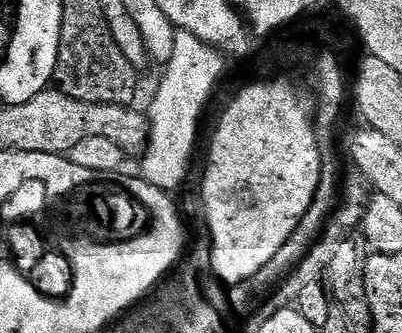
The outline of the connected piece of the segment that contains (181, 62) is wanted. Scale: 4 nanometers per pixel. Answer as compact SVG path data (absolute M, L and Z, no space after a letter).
M181 33L174 44L174 56L166 64L168 70L156 95L152 98L152 107L146 110L150 123L148 127L148 145L142 151L144 159L140 162L139 173L152 186L165 192L173 192L184 182L188 174L188 161L192 158L192 149L196 146L196 129L200 126L200 113L224 70L221 51L210 46L192 34Z

